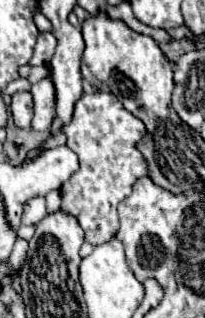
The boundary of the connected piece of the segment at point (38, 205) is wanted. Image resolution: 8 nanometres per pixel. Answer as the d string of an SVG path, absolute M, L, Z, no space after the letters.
M33 197L33 199L29 199L25 203L21 223L23 225L37 225L45 215L47 215L47 211L45 211L45 199L43 197Z

